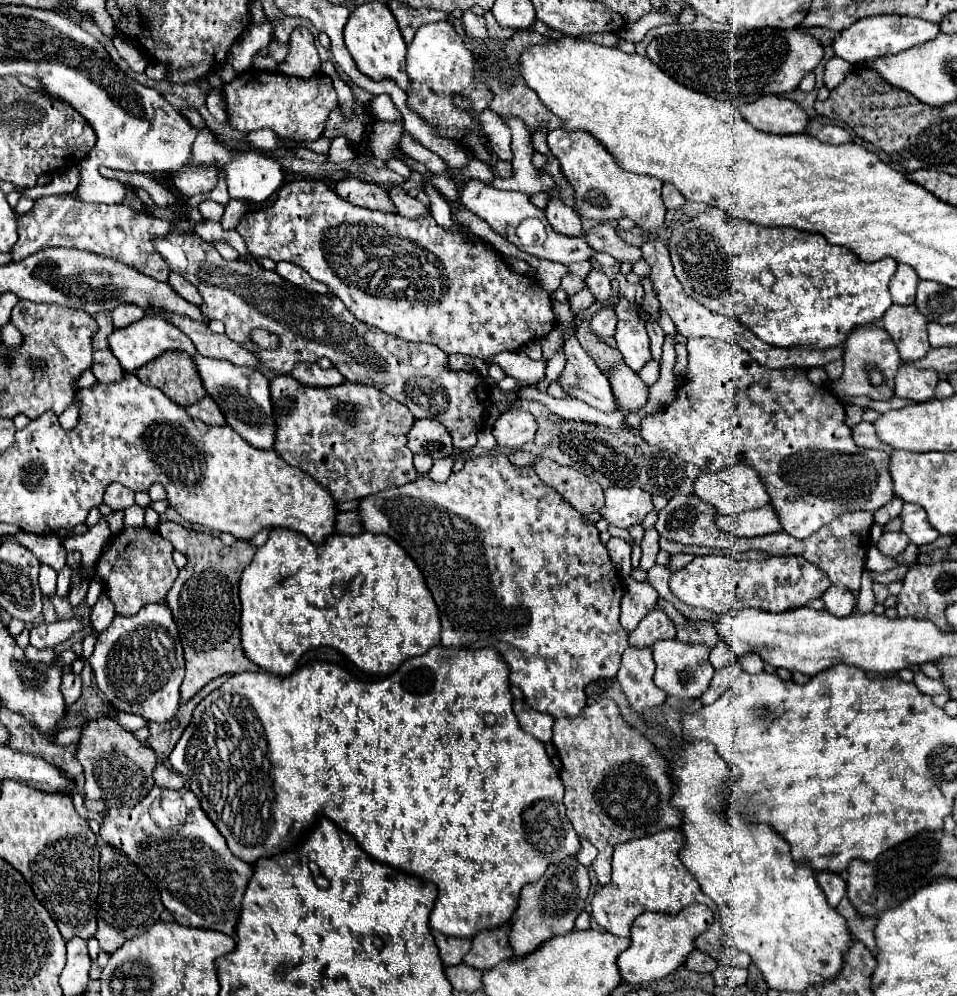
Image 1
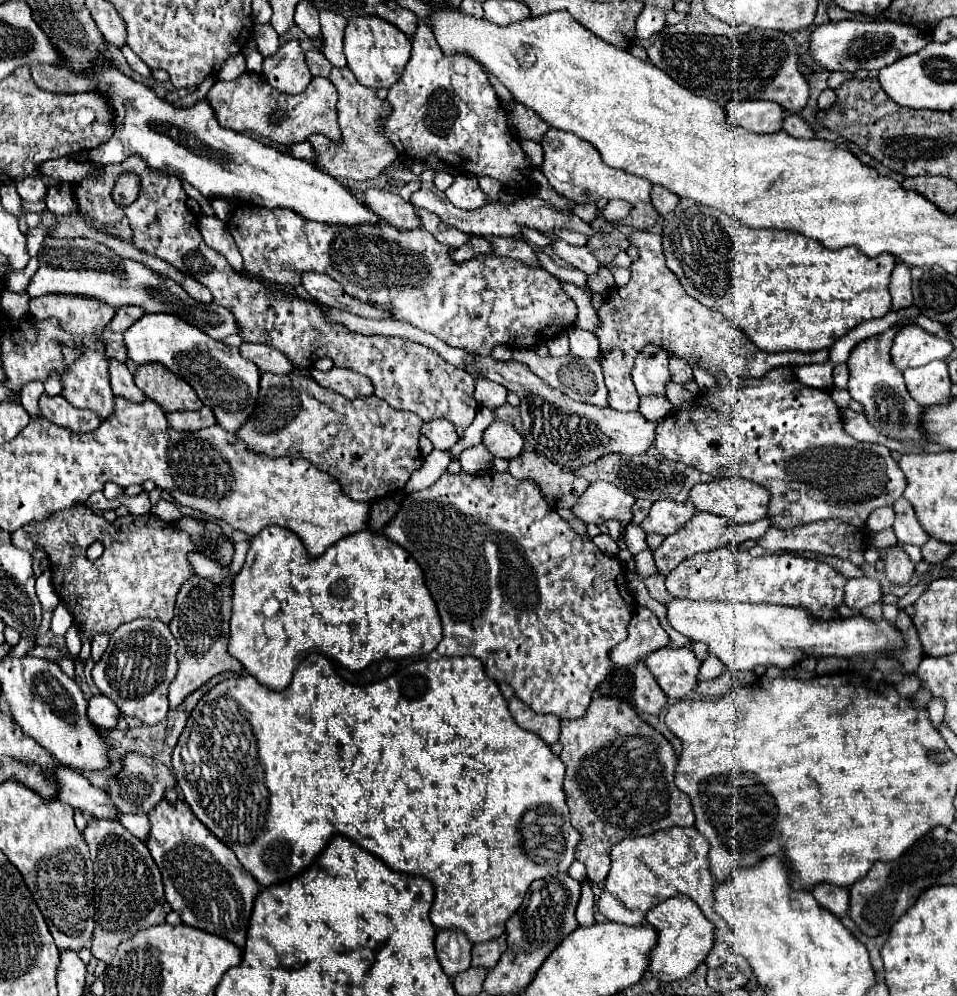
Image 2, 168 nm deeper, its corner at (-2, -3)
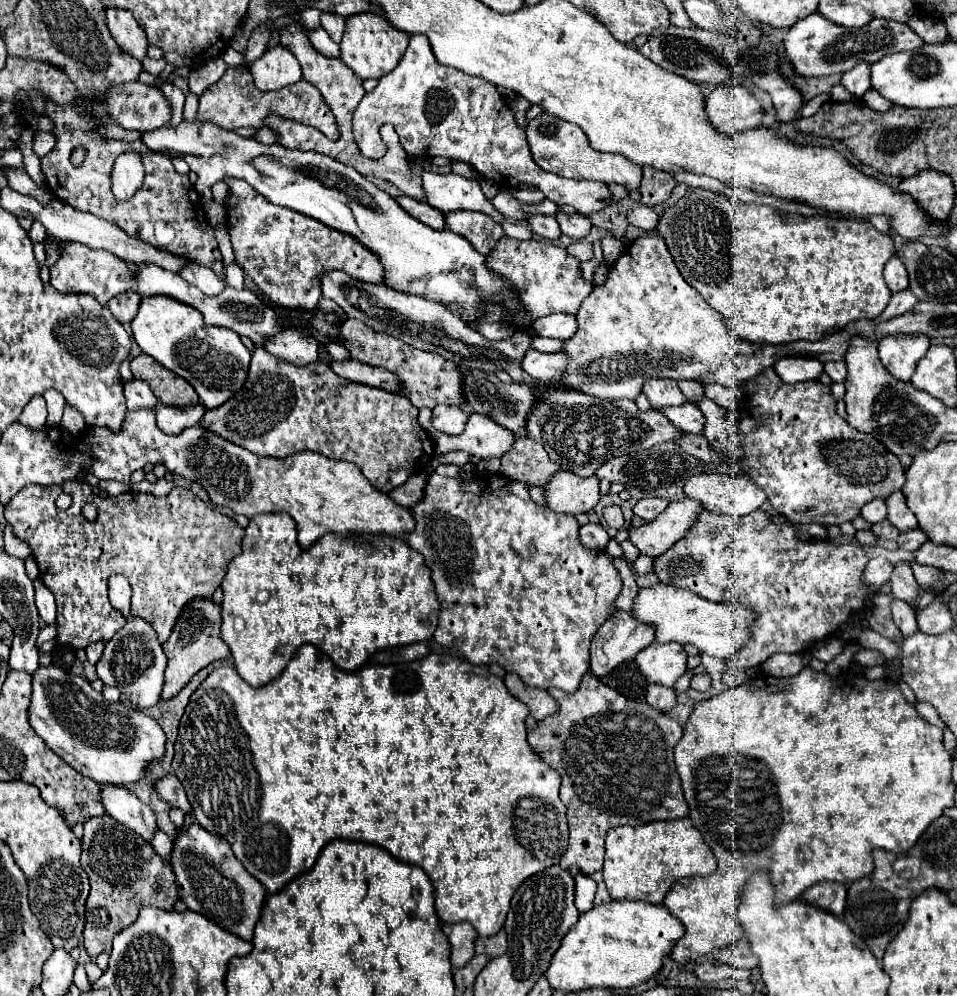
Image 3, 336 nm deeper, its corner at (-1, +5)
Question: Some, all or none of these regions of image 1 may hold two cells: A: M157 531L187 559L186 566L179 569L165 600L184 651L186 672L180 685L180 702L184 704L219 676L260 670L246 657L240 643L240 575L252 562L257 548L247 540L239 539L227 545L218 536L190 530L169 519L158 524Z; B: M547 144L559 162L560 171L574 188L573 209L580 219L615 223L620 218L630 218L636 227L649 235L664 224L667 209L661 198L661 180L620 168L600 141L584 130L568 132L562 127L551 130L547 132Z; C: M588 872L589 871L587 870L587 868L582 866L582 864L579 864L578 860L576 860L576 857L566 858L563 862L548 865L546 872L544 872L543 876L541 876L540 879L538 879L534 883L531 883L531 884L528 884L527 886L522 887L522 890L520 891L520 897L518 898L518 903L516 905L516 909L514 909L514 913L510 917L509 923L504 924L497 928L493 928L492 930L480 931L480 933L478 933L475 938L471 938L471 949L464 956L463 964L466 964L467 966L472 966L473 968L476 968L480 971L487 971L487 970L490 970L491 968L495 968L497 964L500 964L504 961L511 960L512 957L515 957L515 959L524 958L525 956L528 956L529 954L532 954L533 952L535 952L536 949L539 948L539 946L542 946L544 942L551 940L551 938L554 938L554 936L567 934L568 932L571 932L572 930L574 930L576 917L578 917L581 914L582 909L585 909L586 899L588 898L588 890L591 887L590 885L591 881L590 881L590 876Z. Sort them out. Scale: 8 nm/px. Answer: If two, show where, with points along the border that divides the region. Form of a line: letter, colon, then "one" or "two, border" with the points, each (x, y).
A: one
B: one
C: two, border (509, 922), (507, 943), (513, 956)

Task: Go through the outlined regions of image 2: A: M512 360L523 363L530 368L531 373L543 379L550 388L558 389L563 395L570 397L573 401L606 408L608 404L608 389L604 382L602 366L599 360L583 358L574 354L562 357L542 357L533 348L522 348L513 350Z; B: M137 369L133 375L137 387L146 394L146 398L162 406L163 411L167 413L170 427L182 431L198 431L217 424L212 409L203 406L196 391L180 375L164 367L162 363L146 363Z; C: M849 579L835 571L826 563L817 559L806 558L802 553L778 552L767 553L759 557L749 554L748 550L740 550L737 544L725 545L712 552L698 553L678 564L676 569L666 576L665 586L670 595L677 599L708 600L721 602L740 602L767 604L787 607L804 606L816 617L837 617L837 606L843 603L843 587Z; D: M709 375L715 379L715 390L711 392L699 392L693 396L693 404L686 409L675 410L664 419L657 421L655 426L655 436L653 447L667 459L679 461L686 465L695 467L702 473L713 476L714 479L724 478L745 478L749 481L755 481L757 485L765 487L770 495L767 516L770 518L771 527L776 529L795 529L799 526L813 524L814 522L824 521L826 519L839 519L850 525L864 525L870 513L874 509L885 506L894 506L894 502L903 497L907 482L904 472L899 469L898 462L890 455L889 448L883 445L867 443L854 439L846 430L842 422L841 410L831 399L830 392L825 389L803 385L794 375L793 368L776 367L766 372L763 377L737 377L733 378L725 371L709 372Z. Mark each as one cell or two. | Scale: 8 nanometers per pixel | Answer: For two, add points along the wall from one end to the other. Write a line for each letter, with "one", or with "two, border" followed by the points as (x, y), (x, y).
A: one
B: two, border (203, 406), (196, 410), (177, 410), (167, 413)
C: one
D: one

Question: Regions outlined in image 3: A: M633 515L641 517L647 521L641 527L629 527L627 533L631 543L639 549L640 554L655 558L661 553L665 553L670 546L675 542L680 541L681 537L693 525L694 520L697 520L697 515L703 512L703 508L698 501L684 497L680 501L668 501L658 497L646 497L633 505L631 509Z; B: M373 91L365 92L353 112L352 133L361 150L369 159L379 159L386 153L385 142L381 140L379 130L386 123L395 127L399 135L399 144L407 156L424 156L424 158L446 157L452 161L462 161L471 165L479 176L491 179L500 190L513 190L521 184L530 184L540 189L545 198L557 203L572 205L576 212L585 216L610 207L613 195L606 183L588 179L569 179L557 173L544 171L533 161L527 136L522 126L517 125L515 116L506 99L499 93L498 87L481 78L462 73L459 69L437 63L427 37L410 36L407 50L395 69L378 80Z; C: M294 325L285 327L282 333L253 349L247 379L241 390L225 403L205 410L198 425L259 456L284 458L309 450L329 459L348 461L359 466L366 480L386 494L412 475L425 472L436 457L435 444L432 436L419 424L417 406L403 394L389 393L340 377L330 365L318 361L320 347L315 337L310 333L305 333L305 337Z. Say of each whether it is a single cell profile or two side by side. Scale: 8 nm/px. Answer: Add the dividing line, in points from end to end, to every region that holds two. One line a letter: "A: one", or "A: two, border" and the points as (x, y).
A: two, border (670, 502), (651, 520), (647, 521)
B: one
C: two, border (261, 347), (290, 364), (301, 366), (317, 361)

